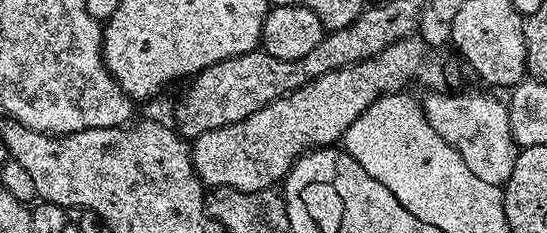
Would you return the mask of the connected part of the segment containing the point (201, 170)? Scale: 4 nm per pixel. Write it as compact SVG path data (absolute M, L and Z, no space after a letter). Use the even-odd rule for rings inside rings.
M416 38L394 41L394 45L382 49L382 53L361 63L353 63L350 67L340 67L336 71L326 73L302 85L297 91L292 91L289 95L284 95L270 105L258 109L258 113L250 113L250 117L234 121L234 125L222 125L218 129L210 129L210 133L202 133L190 143L192 169L196 176L208 189L233 187L239 191L266 191L275 188L304 152L339 144L346 129L350 129L350 125L358 121L361 113L376 99L403 92L415 79L420 83L432 83L428 85L440 85L444 79L443 57L435 55L422 40Z

